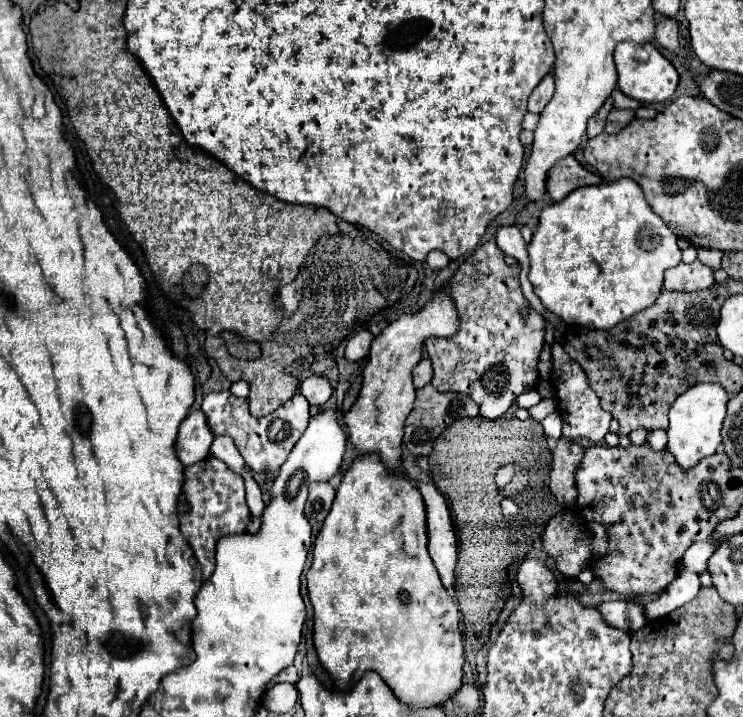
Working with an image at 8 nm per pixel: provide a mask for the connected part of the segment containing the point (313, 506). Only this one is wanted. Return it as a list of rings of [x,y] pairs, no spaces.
[[[312,482],[308,484],[308,502],[306,502],[306,516],[316,520],[318,524],[326,518],[332,506],[332,486],[330,482]]]

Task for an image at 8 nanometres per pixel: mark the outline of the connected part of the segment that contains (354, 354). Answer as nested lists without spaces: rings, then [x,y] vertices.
[[[368,330],[358,332],[358,334],[348,342],[348,346],[346,346],[346,358],[352,360],[352,362],[364,360],[364,358],[368,356],[368,348],[370,348],[370,344],[372,344],[372,338],[374,338],[374,336],[372,336]]]

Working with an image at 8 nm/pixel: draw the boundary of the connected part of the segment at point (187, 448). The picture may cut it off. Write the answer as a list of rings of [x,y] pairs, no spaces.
[[[202,410],[190,412],[186,420],[180,424],[180,432],[174,444],[176,456],[184,466],[196,464],[198,460],[204,460],[208,456],[210,444],[214,436],[210,428],[206,428],[206,416],[202,416]]]

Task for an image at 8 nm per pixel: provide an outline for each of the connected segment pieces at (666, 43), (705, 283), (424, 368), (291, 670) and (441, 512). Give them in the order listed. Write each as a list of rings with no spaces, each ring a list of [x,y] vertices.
[[[656,16],[656,42],[674,54],[680,52],[680,36],[676,20],[666,20],[664,16]]]
[[[694,260],[692,264],[680,262],[674,268],[668,268],[664,272],[664,288],[666,290],[678,290],[678,292],[698,292],[706,290],[714,284],[714,270],[700,260]]]
[[[422,358],[414,370],[412,370],[412,380],[414,380],[414,386],[416,388],[422,388],[426,386],[430,380],[432,380],[432,362],[428,358]]]
[[[289,666],[283,669],[277,676],[275,676],[268,684],[268,686],[273,686],[274,684],[280,682],[288,682],[291,684],[296,684],[298,678],[297,669],[294,666]]]
[[[418,482],[416,488],[420,490],[426,506],[426,526],[428,526],[428,552],[436,564],[440,580],[446,590],[454,586],[454,568],[458,560],[458,542],[450,518],[448,504],[444,496],[438,492],[434,484]]]

